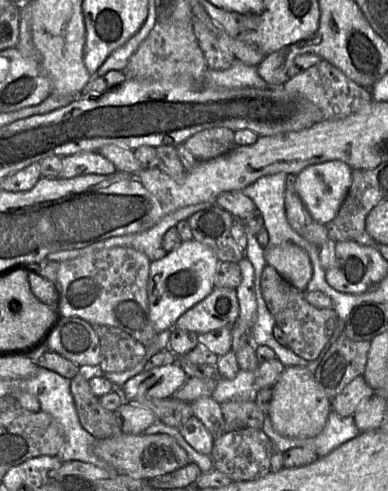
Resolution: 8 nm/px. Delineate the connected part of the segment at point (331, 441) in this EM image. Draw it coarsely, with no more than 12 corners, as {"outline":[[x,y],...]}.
{"outline":[[333,411],[322,431],[303,439],[283,437],[267,416],[261,430],[282,453],[314,450],[319,458],[360,434],[353,416]]}

